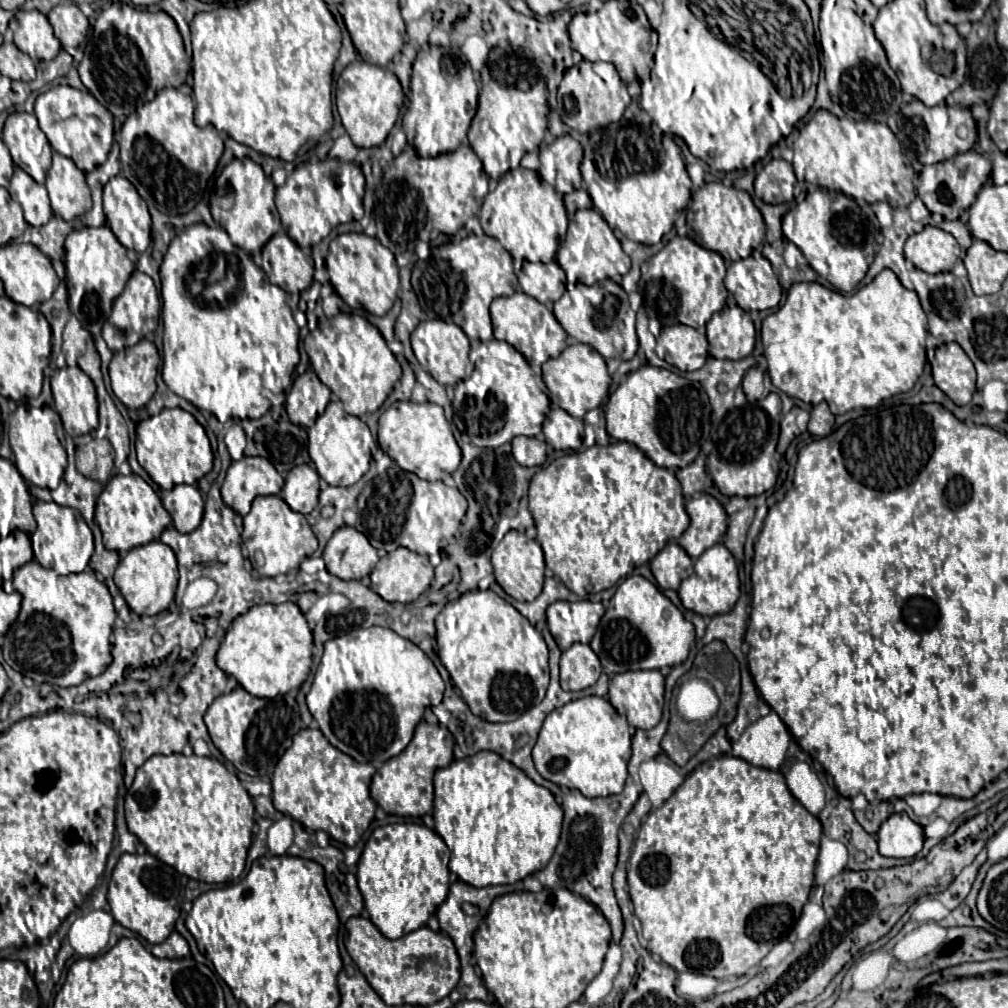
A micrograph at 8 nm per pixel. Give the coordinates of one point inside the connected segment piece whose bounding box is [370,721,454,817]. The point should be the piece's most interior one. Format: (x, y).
(403, 785)

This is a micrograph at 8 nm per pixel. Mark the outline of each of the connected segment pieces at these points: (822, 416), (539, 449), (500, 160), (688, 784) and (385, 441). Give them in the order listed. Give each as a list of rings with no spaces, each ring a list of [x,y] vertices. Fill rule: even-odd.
[[[822,401],[818,403],[812,411],[810,411],[810,423],[808,423],[808,431],[816,437],[826,437],[834,427],[834,415],[828,409],[828,403]]]
[[[514,437],[512,455],[524,467],[536,467],[546,461],[546,443],[536,437]]]
[[[496,43],[490,51],[490,57],[480,73],[480,92],[478,97],[478,107],[476,117],[470,125],[468,131],[468,141],[470,147],[474,149],[474,153],[478,155],[478,159],[484,165],[484,171],[490,179],[498,179],[500,175],[504,175],[506,171],[519,167],[521,159],[526,152],[538,149],[538,145],[544,139],[546,133],[546,113],[548,113],[548,103],[546,103],[546,81],[544,77],[538,73],[536,63],[526,57],[518,47],[510,47],[510,43]]]
[[[720,755],[700,763],[692,773],[686,775],[684,783],[662,807],[656,807],[648,813],[632,847],[632,855],[628,863],[628,891],[634,905],[634,915],[642,925],[642,937],[646,941],[648,951],[658,955],[664,963],[668,963],[676,971],[702,973],[718,979],[728,979],[732,975],[746,975],[770,953],[770,949],[778,941],[782,941],[782,935],[786,937],[794,929],[802,913],[802,905],[808,901],[810,889],[814,885],[814,865],[818,857],[820,837],[822,837],[820,821],[810,811],[806,811],[806,807],[802,807],[802,803],[798,803],[798,799],[794,799],[792,793],[788,793],[788,785],[778,771],[754,767],[734,755]]]
[[[394,401],[380,415],[378,443],[382,451],[392,461],[396,461],[400,469],[416,473],[420,479],[426,479],[426,481],[438,481],[446,473],[454,473],[462,459],[462,451],[452,435],[450,423],[446,421],[442,407],[428,401],[426,403]]]

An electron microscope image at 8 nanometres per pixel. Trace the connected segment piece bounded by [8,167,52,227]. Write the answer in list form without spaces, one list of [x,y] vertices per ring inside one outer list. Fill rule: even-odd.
[[[18,167],[14,169],[14,177],[10,181],[8,191],[10,191],[12,199],[22,205],[24,219],[28,225],[40,227],[52,217],[52,207],[50,207],[46,187],[36,183],[34,179],[30,179],[30,175],[24,173],[22,169],[18,169]]]

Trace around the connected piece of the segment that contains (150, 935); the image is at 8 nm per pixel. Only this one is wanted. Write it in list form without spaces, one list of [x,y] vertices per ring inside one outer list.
[[[124,853],[118,859],[118,865],[112,873],[108,887],[110,913],[114,915],[116,923],[138,933],[152,945],[162,943],[174,931],[174,923],[180,917],[182,897],[184,897],[184,885],[180,873],[174,871],[174,867],[152,857],[150,853],[144,855]]]

